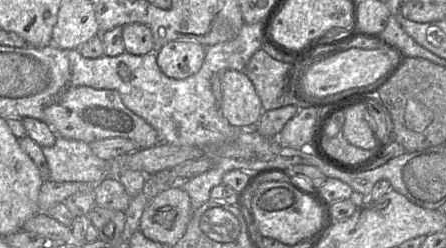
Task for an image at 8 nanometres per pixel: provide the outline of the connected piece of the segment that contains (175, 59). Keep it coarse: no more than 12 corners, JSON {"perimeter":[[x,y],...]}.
{"perimeter":[[173,40],[157,53],[166,76],[186,79],[201,69],[206,47]]}

